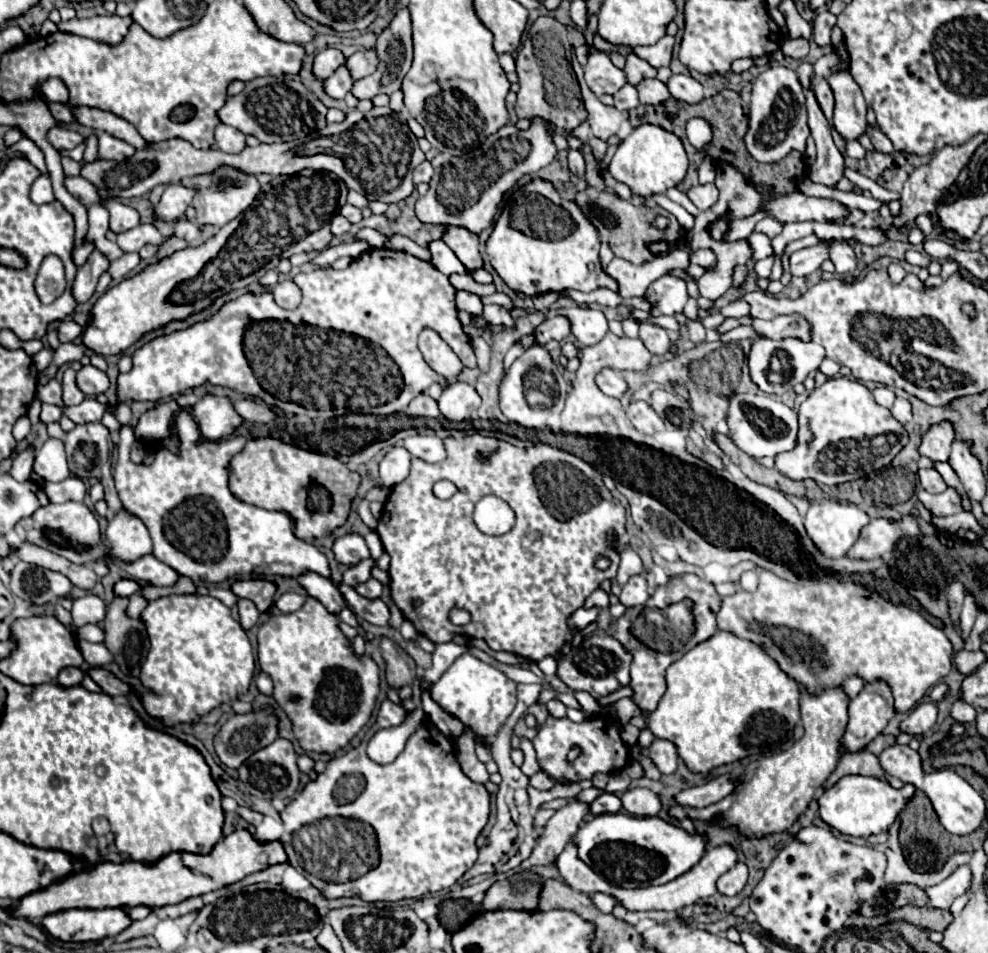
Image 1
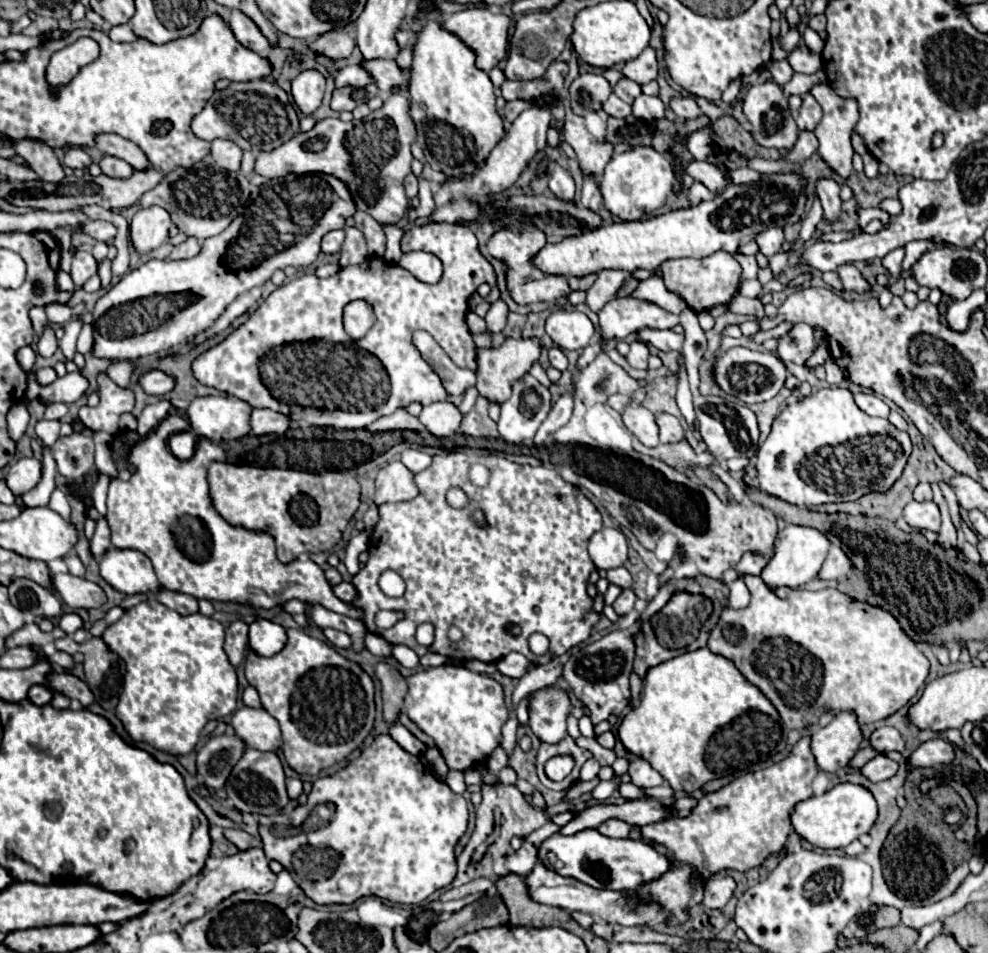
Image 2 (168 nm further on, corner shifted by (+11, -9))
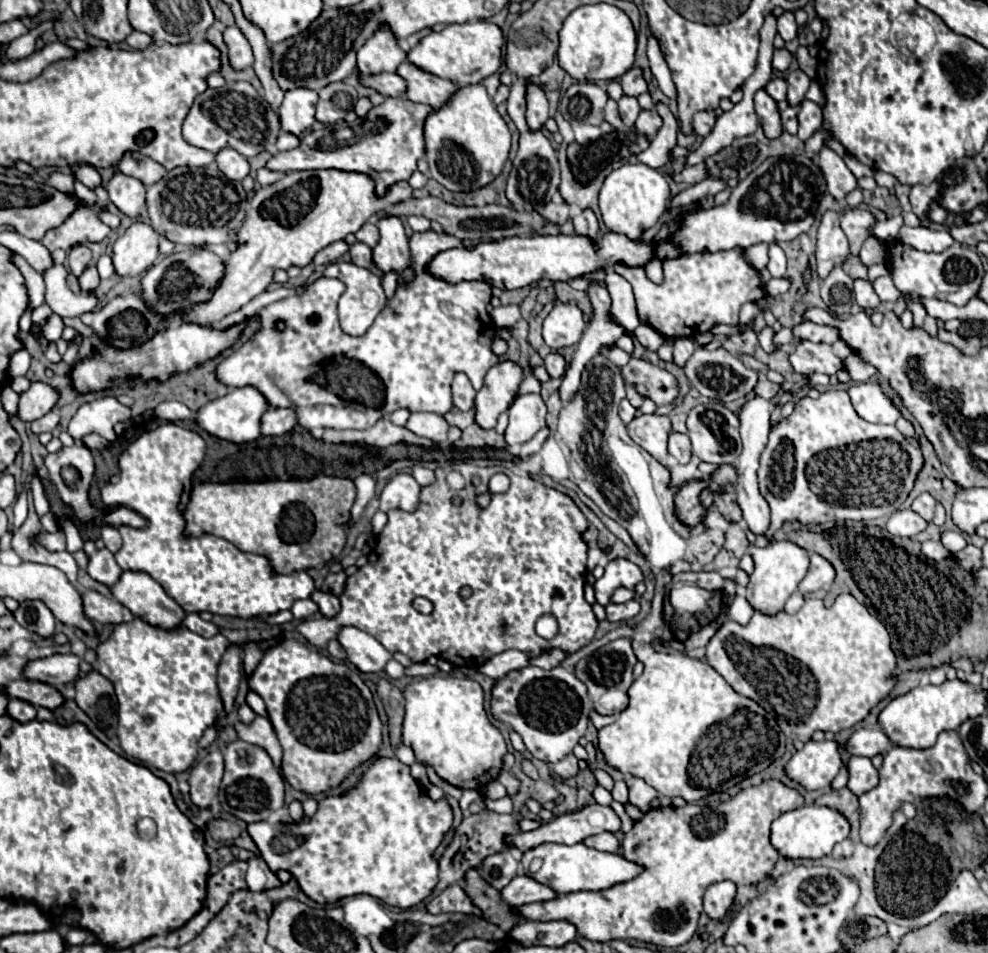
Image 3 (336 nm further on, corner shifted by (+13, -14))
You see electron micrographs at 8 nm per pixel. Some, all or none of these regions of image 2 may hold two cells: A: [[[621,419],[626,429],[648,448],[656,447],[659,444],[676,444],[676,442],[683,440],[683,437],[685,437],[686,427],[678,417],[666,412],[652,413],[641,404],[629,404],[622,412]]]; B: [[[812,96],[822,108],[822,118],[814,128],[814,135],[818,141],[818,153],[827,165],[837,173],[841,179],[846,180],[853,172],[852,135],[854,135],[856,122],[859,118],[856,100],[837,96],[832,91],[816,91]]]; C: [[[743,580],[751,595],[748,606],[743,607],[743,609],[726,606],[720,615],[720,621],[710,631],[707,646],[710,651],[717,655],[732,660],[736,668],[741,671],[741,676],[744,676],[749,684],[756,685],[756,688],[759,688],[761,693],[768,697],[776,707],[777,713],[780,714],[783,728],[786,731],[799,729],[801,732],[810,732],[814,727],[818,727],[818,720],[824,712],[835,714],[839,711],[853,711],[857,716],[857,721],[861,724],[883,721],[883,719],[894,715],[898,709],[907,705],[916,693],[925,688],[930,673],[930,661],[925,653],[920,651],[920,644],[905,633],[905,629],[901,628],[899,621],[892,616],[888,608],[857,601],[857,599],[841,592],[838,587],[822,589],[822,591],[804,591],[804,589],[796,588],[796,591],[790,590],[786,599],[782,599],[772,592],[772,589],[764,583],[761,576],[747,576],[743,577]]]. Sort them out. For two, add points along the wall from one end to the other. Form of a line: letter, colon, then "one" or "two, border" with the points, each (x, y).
A: two, border (655, 413), (654, 420), (657, 424), (658, 440), (661, 443)
B: one
C: one

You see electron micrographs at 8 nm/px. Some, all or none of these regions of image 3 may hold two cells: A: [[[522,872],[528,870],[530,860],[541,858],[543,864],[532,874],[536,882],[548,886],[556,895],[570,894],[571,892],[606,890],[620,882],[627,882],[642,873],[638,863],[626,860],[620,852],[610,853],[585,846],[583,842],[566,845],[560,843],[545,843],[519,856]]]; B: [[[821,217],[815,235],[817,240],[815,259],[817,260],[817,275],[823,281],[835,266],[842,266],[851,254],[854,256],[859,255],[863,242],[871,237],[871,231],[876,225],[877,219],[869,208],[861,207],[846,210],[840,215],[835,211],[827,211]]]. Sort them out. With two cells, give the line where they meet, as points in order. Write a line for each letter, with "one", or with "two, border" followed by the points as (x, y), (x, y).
A: one
B: two, border (840, 214), (839, 225), (846, 236), (851, 253)

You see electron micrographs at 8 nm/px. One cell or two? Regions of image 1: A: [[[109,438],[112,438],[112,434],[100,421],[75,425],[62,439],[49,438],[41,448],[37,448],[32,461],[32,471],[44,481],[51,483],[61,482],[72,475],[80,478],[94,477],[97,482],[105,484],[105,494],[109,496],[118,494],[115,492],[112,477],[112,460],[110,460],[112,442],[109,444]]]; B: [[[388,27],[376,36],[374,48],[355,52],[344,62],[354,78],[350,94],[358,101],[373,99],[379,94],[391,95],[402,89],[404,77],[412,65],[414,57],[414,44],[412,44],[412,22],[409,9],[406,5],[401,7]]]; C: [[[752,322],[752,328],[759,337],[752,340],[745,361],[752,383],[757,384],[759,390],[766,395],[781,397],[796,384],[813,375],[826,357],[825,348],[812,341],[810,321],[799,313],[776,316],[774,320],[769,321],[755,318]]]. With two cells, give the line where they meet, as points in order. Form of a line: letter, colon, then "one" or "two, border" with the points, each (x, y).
A: two, border (62, 439), (65, 462), (72, 474)
B: two, border (375, 47), (378, 58), (375, 71), (354, 81)
C: two, border (759, 337), (763, 335), (772, 339), (795, 338), (802, 342), (811, 341)

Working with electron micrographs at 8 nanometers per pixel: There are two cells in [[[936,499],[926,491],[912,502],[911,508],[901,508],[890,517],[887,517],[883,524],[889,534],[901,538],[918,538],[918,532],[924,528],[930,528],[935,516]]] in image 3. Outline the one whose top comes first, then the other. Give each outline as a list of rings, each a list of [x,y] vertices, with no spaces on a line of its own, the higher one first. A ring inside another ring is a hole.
[[[925,491],[912,502],[911,510],[922,516],[926,522],[932,525],[935,516],[935,506],[937,506],[936,499]]]
[[[901,508],[884,522],[884,527],[889,534],[899,536],[901,538],[918,538],[918,532],[922,532],[924,528],[930,528],[931,524],[926,522],[922,516],[913,512],[911,508]]]

